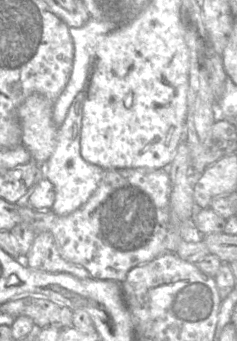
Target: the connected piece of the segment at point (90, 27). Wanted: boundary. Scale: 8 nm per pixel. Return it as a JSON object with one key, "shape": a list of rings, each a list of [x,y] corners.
{"shape":[[[90,18],[82,27],[69,28],[74,45],[73,65],[65,89],[53,103],[53,121],[56,126],[62,125],[74,98],[83,90],[98,43],[122,24]]]}

